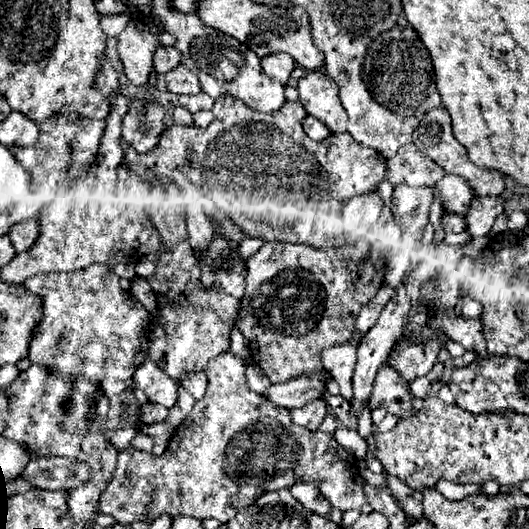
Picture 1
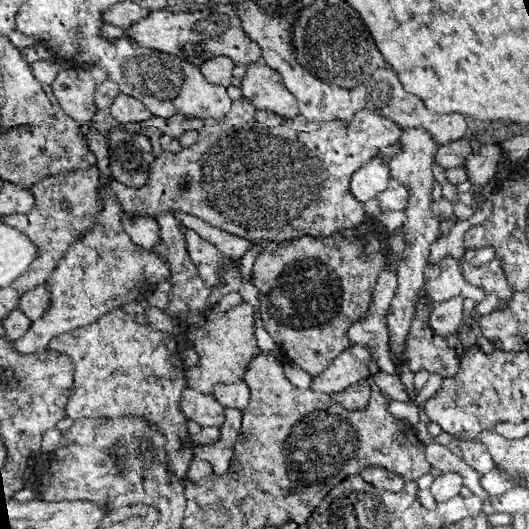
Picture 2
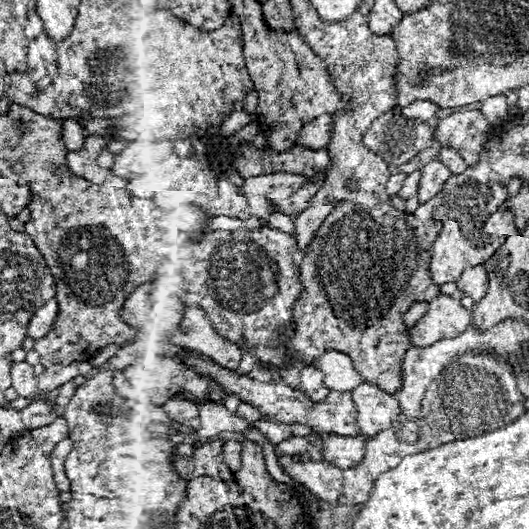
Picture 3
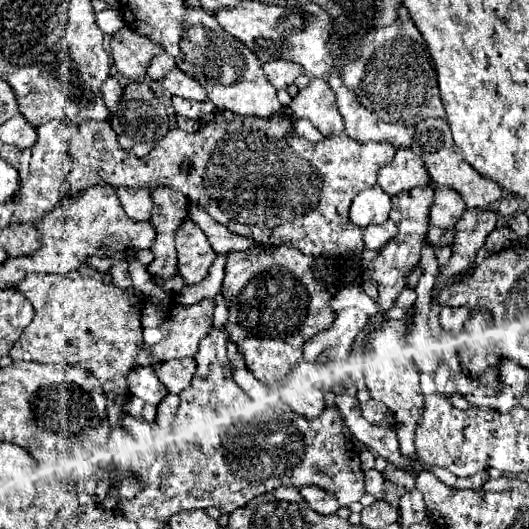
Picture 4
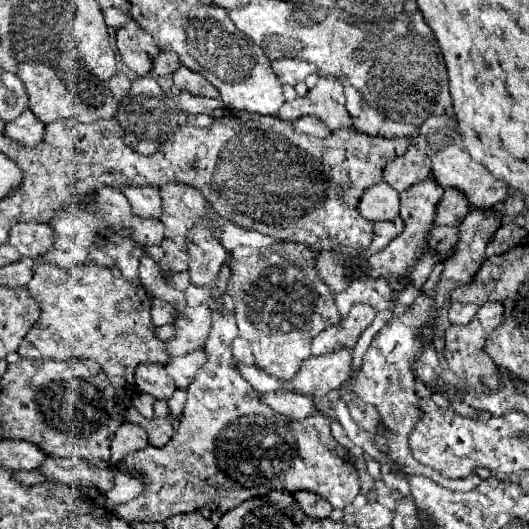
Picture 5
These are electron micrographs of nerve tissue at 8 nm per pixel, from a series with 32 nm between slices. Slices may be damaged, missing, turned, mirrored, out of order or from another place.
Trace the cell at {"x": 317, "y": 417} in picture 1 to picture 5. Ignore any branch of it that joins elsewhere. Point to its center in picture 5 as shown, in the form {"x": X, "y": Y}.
{"x": 296, "y": 406}

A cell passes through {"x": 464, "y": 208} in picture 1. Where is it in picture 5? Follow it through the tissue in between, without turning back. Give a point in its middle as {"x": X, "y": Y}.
{"x": 452, "y": 210}

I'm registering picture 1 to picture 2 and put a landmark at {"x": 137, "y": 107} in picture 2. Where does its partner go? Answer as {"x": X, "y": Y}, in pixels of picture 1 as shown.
{"x": 192, "y": 81}

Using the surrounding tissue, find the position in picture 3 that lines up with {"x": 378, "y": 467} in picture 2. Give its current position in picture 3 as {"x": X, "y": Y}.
{"x": 57, "y": 316}

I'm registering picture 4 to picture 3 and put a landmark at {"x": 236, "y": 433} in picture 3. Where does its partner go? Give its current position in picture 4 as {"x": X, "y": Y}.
{"x": 430, "y": 311}

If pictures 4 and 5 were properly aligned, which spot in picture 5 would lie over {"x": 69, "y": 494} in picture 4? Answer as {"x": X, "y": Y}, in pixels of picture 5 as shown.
{"x": 61, "y": 498}

